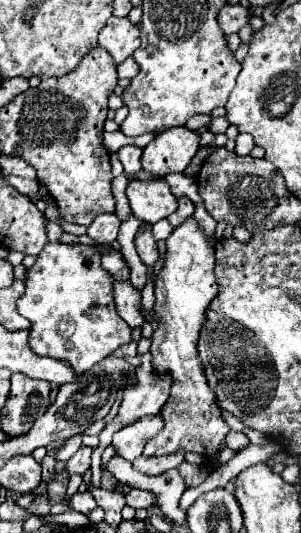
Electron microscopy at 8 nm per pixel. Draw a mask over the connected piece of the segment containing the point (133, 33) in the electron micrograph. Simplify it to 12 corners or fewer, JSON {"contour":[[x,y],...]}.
{"contour":[[111,17],[99,45],[121,65],[139,47],[139,29]]}

